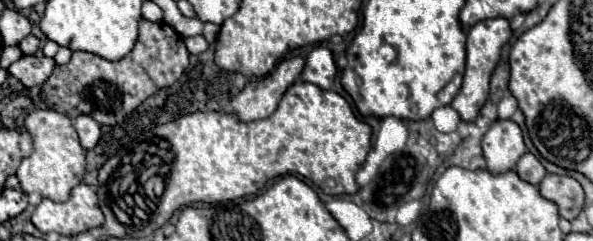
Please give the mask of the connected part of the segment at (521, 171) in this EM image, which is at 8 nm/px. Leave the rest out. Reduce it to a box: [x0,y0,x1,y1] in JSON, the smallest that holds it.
[516,153,546,185]

